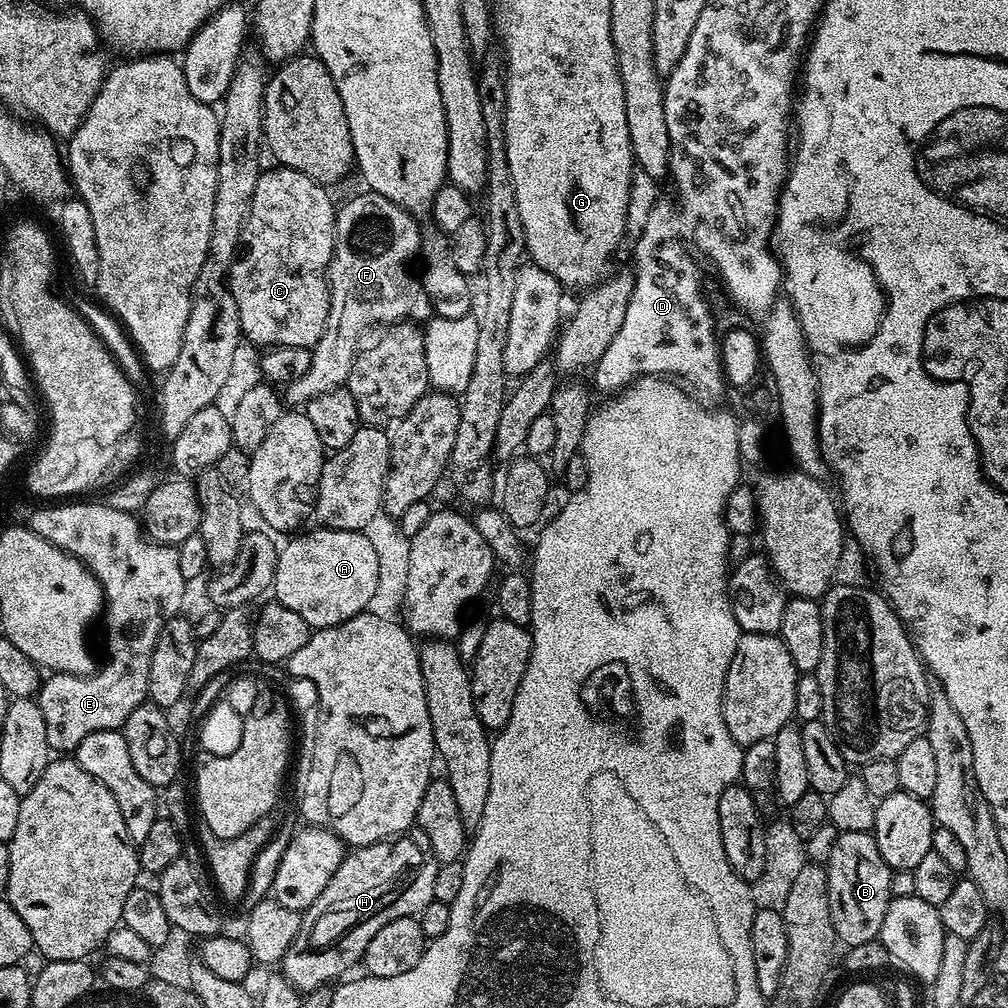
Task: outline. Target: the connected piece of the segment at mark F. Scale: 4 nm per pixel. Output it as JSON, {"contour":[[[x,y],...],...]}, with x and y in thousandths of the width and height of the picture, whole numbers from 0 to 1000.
{"contour":[[[361,188],[361,191],[355,194],[349,194],[340,203],[339,201],[334,205],[333,208],[333,243],[329,249],[329,261],[325,263],[325,280],[327,283],[327,312],[325,313],[325,318],[321,324],[321,330],[319,335],[315,340],[310,345],[310,358],[308,359],[308,367],[304,367],[304,371],[300,371],[300,375],[296,375],[292,379],[288,379],[281,386],[280,396],[281,400],[286,403],[305,403],[312,395],[315,395],[315,391],[323,391],[324,389],[330,389],[333,385],[339,385],[344,382],[345,372],[347,367],[351,363],[355,350],[358,348],[359,340],[357,341],[357,336],[360,335],[361,329],[373,322],[381,321],[380,323],[388,323],[392,320],[396,320],[404,313],[409,306],[413,302],[414,296],[417,296],[419,290],[419,282],[416,275],[409,274],[409,260],[414,258],[416,252],[418,251],[421,239],[421,232],[418,232],[417,226],[412,219],[414,218],[410,211],[403,209],[399,205],[395,205],[393,201],[387,200],[385,196],[380,196],[380,194],[374,192],[368,188]]]}

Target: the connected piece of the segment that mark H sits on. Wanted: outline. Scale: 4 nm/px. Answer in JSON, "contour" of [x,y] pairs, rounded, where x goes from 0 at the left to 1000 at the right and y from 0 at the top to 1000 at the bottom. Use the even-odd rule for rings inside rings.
{"contour":[[[416,819],[388,833],[349,841],[335,863],[331,863],[331,871],[323,875],[323,883],[302,902],[296,927],[282,947],[280,966],[300,986],[336,973],[344,960],[358,955],[364,937],[379,919],[393,911],[412,910],[431,893],[431,867],[435,867],[437,858],[427,839],[427,831],[423,831]],[[320,909],[317,930],[310,929],[313,916]]]}

